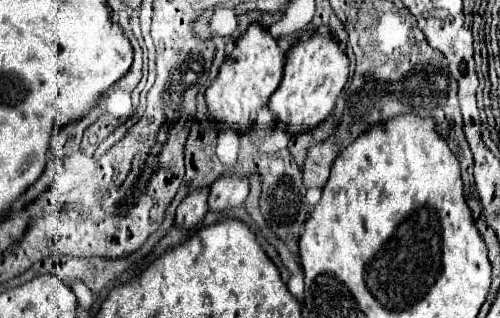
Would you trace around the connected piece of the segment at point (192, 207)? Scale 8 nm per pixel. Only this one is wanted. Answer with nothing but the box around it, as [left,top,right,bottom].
[175,187,209,229]

